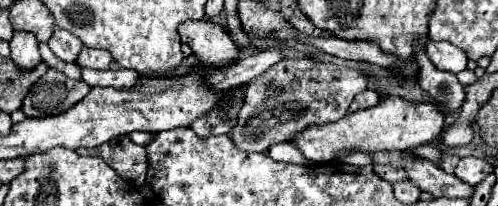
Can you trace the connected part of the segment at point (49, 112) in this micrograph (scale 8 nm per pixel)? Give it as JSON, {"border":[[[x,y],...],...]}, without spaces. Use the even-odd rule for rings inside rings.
{"border":[[[49,70],[41,76],[23,100],[21,110],[29,118],[53,116],[71,108],[75,102],[89,94],[91,86],[83,80],[71,80],[59,70]]]}

